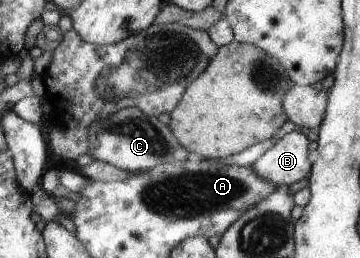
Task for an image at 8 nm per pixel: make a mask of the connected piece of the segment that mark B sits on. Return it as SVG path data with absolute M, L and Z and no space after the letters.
M294 129L265 150L251 168L257 178L278 188L287 188L307 178L312 170L308 142L305 135Z

